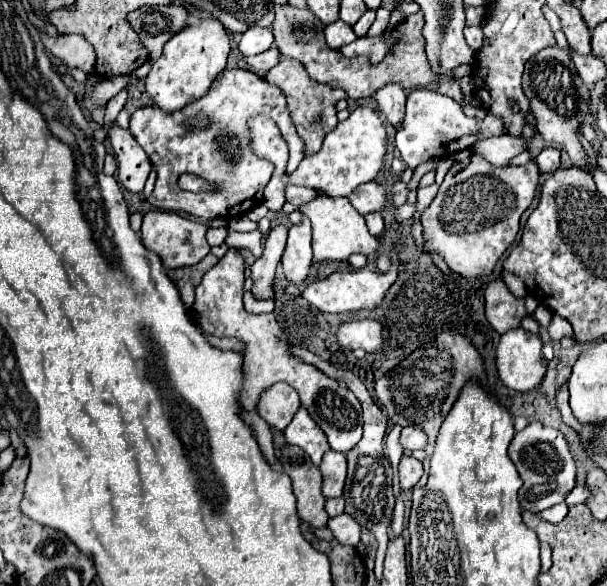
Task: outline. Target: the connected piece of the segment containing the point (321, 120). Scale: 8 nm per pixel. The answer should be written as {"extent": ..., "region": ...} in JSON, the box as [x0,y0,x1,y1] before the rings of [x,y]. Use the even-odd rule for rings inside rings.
{"extent":[265,57,347,155],"region":[[[281,57],[279,63],[273,69],[267,71],[265,81],[271,83],[271,85],[277,85],[285,93],[293,125],[297,127],[297,133],[305,141],[305,155],[317,153],[321,149],[321,143],[323,143],[325,135],[329,131],[333,131],[333,127],[337,127],[335,105],[337,105],[339,99],[347,99],[345,91],[343,89],[333,89],[329,85],[315,83],[313,79],[309,79],[309,73],[305,71],[305,67],[301,67],[301,63],[297,63],[293,59],[285,59],[285,57]]]}

